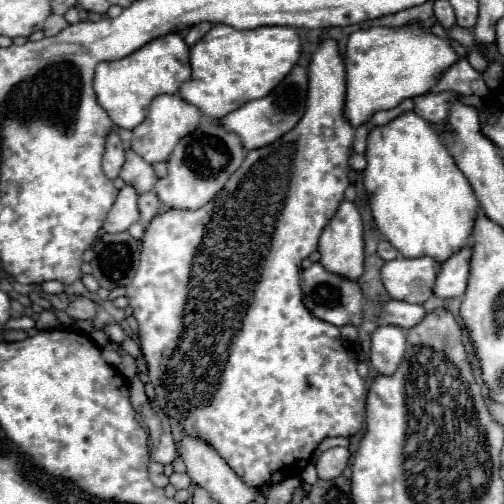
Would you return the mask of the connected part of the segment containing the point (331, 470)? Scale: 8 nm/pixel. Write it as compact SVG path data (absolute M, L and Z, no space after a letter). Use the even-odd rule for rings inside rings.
M347 448L325 450L315 462L317 474L321 480L333 480L345 470L347 462L349 462L349 450Z

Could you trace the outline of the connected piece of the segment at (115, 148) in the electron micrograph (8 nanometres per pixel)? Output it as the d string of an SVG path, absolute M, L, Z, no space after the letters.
M111 130L107 136L107 144L105 144L105 156L103 156L103 170L105 174L115 180L119 176L119 170L125 162L125 150L121 146L119 134L117 130Z

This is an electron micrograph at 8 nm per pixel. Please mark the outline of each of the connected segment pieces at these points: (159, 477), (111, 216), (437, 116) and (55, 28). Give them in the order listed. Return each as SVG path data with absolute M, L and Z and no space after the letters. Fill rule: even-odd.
M157 462L149 464L149 480L157 486L157 488L165 488L169 484L167 476L163 476L163 466Z
M125 186L119 190L119 196L109 210L103 230L105 232L125 232L133 222L139 222L139 210L137 210L137 192L131 186Z
M441 92L441 94L423 94L415 98L415 108L413 112L427 122L433 122L441 126L447 120L447 110L449 110L449 100L453 98L453 92Z
M51 14L47 20L45 20L45 36L57 36L63 28L67 28L69 22L63 18L63 16L57 16L57 14Z

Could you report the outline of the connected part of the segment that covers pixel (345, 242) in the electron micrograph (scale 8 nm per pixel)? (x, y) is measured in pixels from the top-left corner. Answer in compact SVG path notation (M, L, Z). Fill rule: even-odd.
M341 202L337 214L325 226L319 240L321 264L327 272L335 272L337 276L347 276L347 280L359 280L363 274L363 222L361 214L353 202Z

